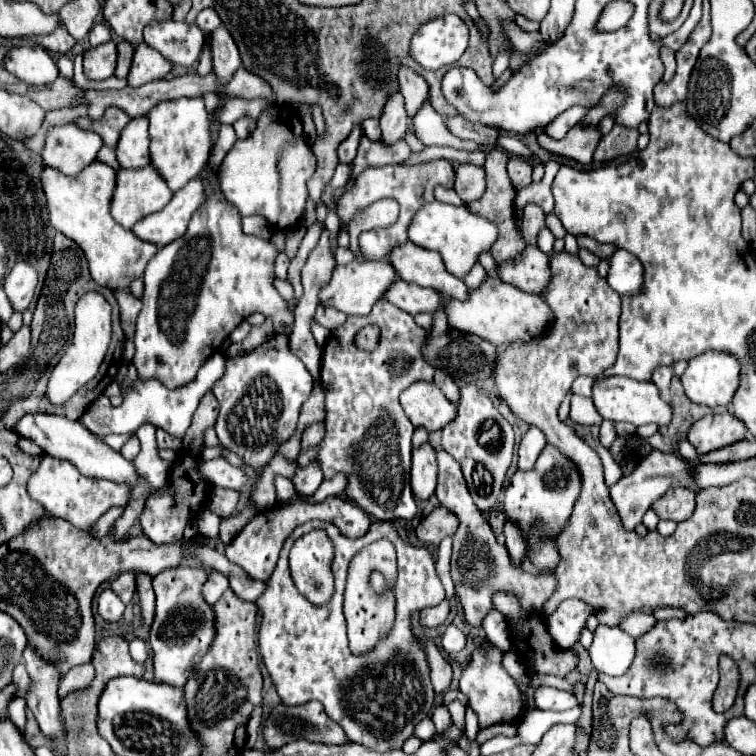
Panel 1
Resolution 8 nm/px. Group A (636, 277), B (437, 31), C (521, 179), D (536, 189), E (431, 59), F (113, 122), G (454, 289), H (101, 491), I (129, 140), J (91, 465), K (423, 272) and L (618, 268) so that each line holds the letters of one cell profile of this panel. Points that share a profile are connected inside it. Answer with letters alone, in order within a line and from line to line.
A L
B E
C
D
F
G K
H
I
J

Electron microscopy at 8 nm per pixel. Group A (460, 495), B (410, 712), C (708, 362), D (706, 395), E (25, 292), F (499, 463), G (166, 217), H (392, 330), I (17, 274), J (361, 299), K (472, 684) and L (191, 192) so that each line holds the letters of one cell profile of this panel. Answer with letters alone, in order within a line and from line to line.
A
B
C D
E I
F
G L
H
J
K

